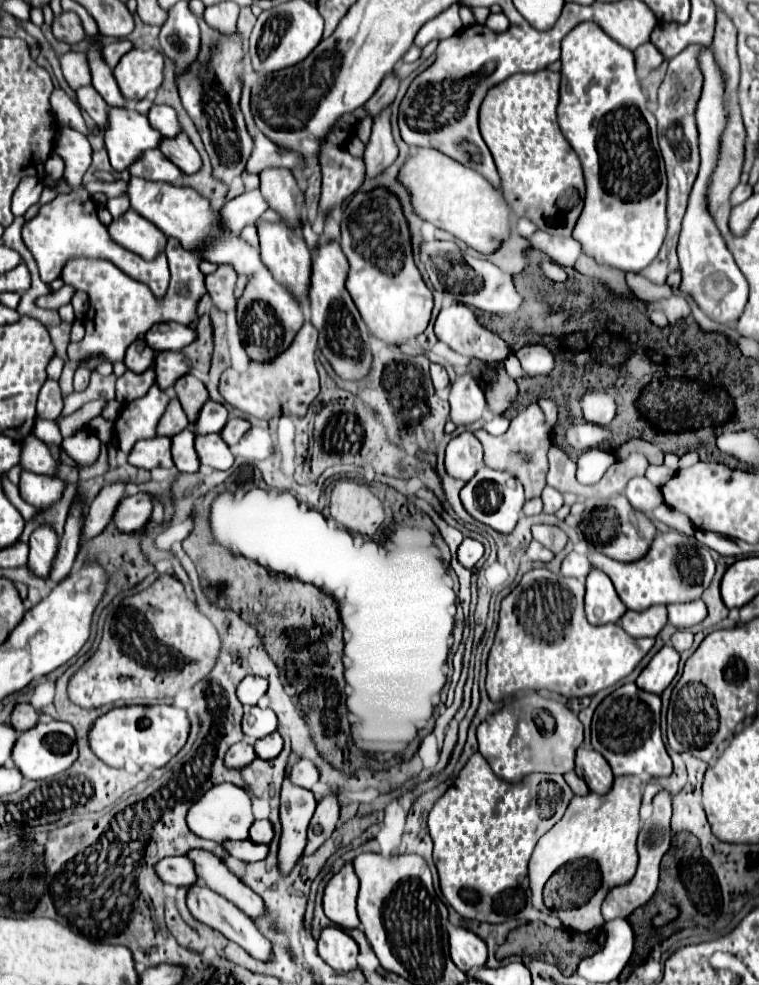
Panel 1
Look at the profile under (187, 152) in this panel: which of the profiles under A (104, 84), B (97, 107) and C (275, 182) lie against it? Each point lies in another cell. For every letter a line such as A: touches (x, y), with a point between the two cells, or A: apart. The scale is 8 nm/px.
A: apart
B: apart
C: apart

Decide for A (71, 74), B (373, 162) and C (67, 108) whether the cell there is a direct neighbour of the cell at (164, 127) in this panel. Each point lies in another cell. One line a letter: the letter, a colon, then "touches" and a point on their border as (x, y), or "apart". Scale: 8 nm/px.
A: apart
B: apart
C: apart

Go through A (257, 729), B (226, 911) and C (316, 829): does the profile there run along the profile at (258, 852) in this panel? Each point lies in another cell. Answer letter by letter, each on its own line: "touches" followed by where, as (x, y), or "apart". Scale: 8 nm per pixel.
A: apart
B: apart
C: apart

